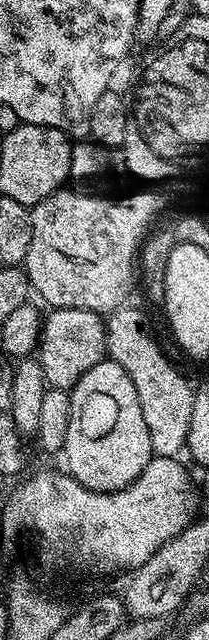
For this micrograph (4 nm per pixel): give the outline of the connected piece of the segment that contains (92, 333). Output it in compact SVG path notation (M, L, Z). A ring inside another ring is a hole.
M52 308L47 311L40 327L38 357L42 372L49 386L71 391L72 387L94 368L94 364L105 361L108 345L106 344L106 322L101 315L82 308Z

